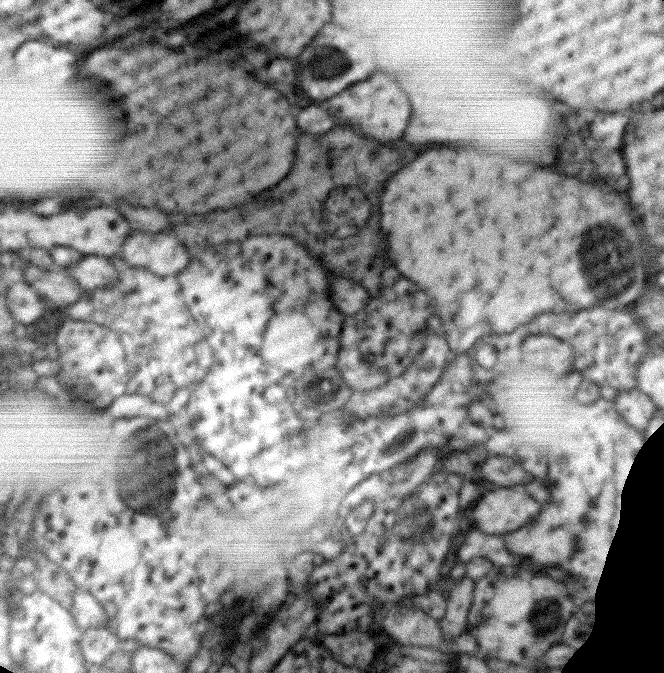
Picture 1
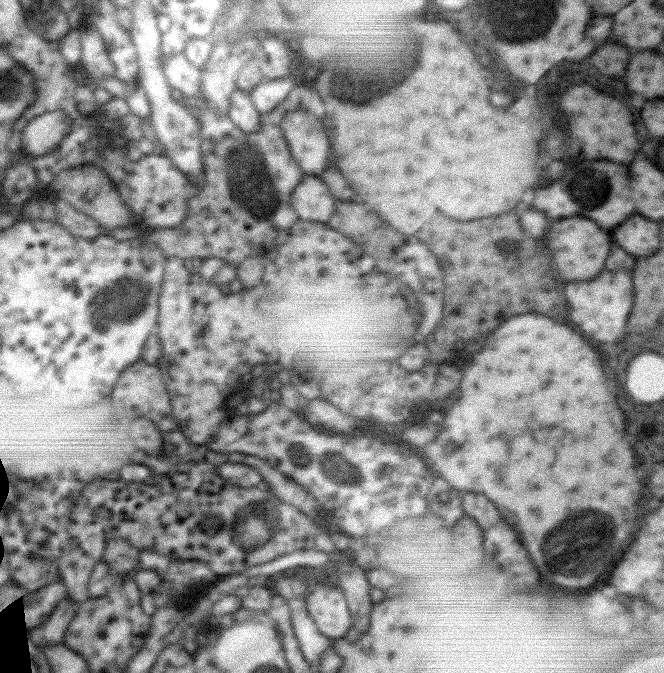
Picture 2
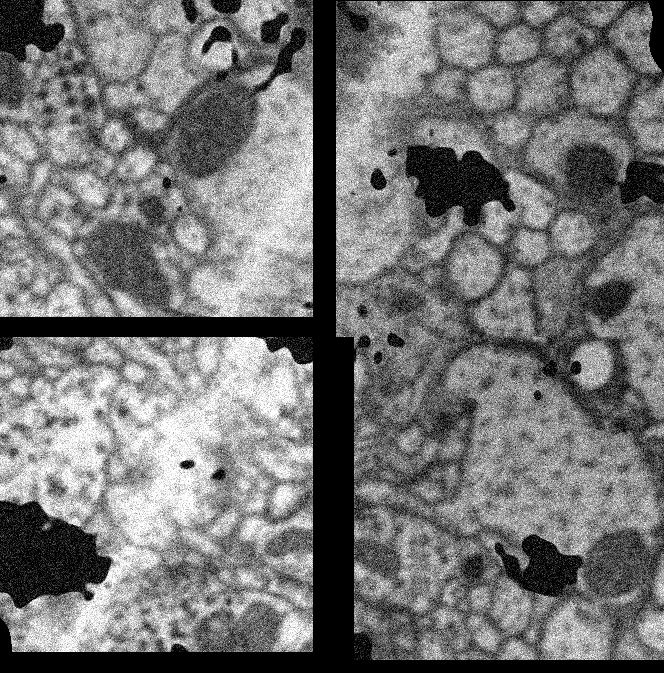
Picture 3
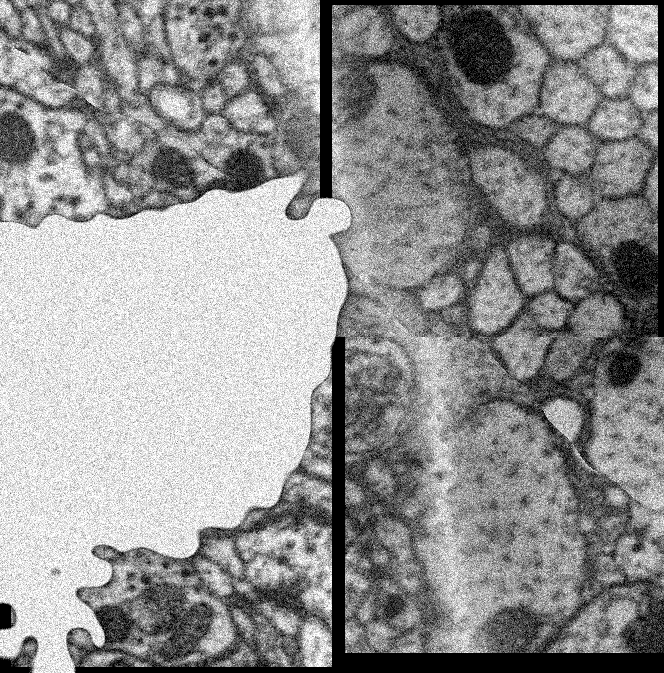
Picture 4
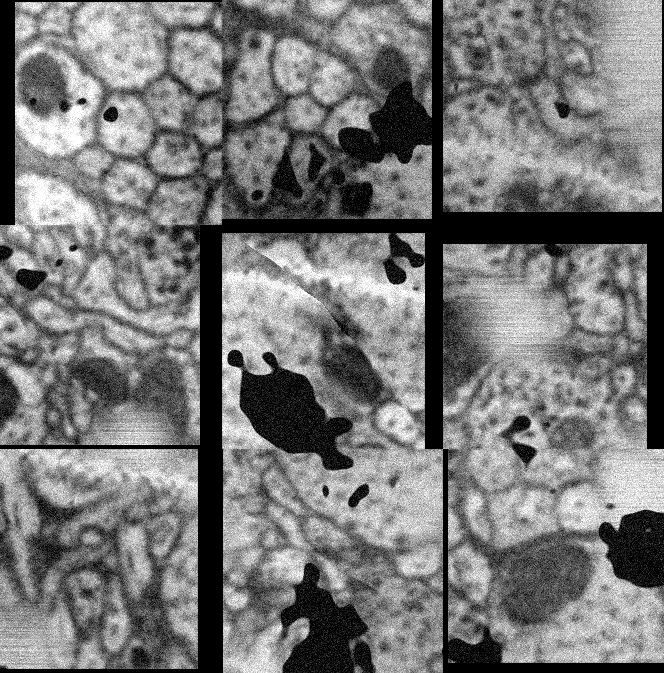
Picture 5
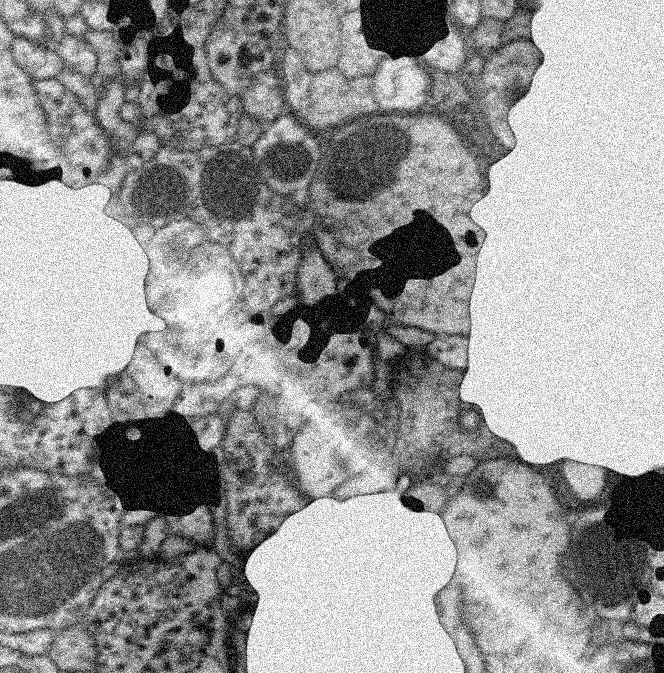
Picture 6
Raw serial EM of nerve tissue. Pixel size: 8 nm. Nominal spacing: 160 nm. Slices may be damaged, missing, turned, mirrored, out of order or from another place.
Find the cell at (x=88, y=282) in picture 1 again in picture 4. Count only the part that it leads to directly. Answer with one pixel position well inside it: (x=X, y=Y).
(x=183, y=107)

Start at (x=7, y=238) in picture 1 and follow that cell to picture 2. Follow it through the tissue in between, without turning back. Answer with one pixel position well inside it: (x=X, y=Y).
(x=305, y=132)

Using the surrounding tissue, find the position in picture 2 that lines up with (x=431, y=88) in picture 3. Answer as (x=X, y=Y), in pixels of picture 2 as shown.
(x=591, y=54)

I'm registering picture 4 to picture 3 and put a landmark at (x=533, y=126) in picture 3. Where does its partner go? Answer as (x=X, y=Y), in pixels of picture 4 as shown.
(x=599, y=203)

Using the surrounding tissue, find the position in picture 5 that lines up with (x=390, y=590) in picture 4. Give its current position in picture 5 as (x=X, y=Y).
(x=128, y=630)

